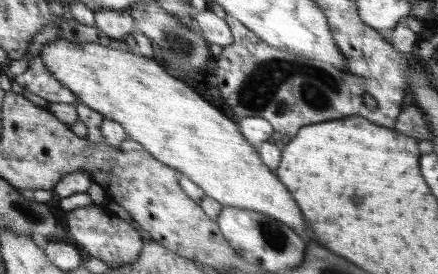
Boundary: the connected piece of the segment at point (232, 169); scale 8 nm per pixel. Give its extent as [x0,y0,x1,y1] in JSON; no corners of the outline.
[39,38,308,237]

